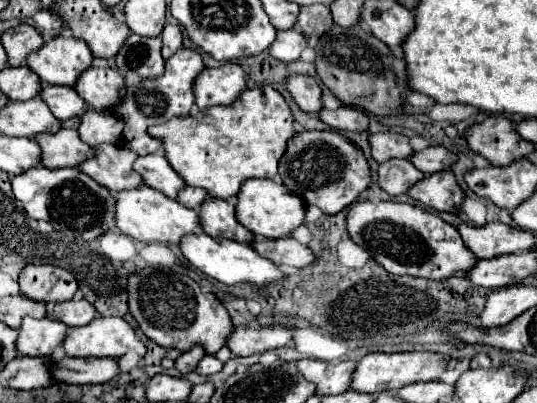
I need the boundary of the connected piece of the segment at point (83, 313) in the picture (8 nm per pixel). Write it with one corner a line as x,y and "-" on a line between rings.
71,299
71,301
57,303
55,309
51,313
47,313
47,317
63,321
67,327
81,327
81,325
87,325
91,319
95,319
97,311
93,309
93,305
89,305
83,299
79,299
79,301

